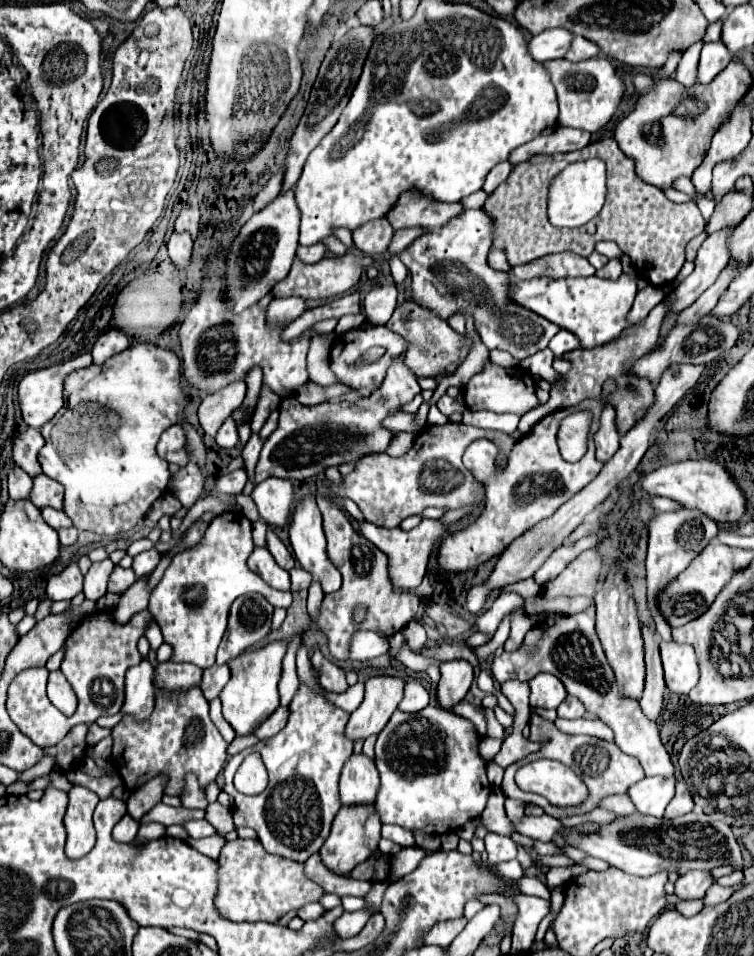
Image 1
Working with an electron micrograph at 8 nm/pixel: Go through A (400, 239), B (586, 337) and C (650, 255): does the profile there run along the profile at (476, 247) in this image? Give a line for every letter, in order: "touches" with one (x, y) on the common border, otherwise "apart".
A: touches (413, 240)
B: touches (531, 310)
C: touches (493, 224)

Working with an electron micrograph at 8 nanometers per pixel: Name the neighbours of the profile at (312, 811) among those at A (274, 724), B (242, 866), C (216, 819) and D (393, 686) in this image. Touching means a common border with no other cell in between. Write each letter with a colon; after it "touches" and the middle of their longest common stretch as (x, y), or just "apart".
A: touches (281, 729)
B: touches (276, 854)
C: touches (232, 818)
D: touches (344, 730)

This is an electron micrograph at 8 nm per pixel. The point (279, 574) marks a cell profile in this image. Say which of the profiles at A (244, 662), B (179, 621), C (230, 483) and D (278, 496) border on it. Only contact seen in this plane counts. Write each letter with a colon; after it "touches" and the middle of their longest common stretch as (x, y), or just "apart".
A: apart
B: touches (267, 583)
C: apart
D: apart

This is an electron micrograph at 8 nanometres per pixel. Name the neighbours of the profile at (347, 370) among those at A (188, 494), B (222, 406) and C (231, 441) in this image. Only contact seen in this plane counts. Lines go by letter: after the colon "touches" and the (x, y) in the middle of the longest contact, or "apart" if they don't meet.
A: apart
B: apart
C: apart

